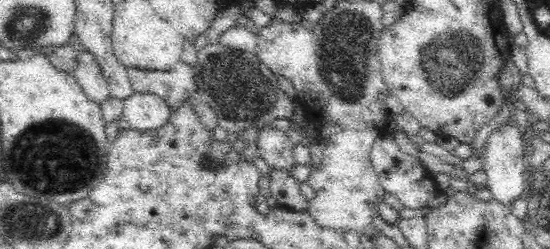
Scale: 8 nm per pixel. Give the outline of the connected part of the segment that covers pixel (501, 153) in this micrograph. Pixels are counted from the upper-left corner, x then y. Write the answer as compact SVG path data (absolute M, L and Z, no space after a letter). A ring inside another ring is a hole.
M509 119L506 124L494 131L481 144L482 161L484 171L486 172L487 188L492 192L492 199L502 204L502 206L511 206L516 199L525 191L524 176L526 168L524 167L524 152L522 152L522 134L516 127L510 126Z

